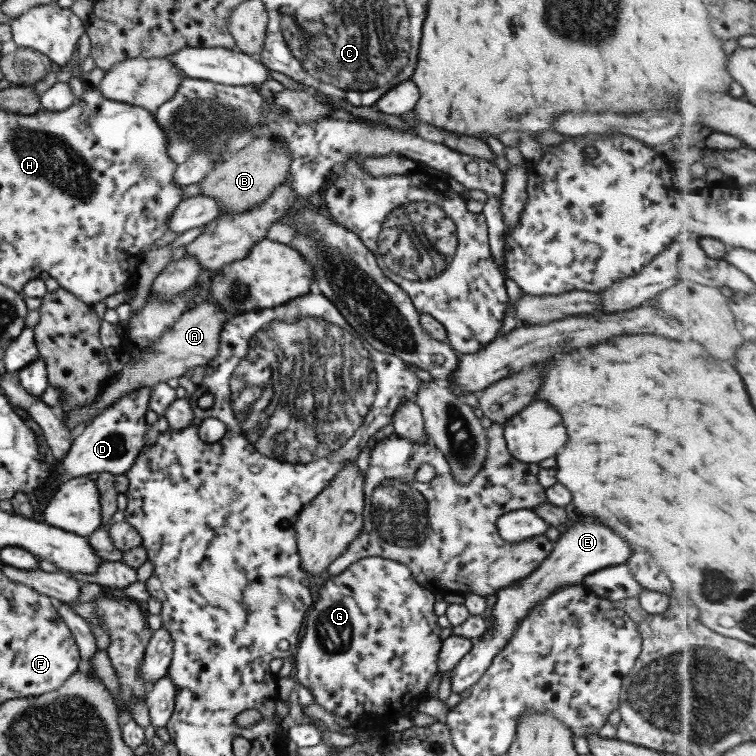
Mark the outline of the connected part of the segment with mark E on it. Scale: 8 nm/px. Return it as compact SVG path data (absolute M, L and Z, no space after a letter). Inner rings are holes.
M574 515L570 527L563 534L559 534L558 539L552 543L551 551L541 564L537 565L525 578L517 579L508 587L496 590L495 603L491 606L490 615L493 616L493 623L485 629L485 633L473 641L469 653L448 671L451 693L459 695L479 681L485 670L488 670L494 656L509 642L519 620L525 618L537 602L548 598L561 586L582 584L583 578L594 575L601 568L627 562L633 551L627 546L627 542L621 540L617 534L613 534L609 528L605 528L601 522L593 522L593 520L589 522L587 518Z

